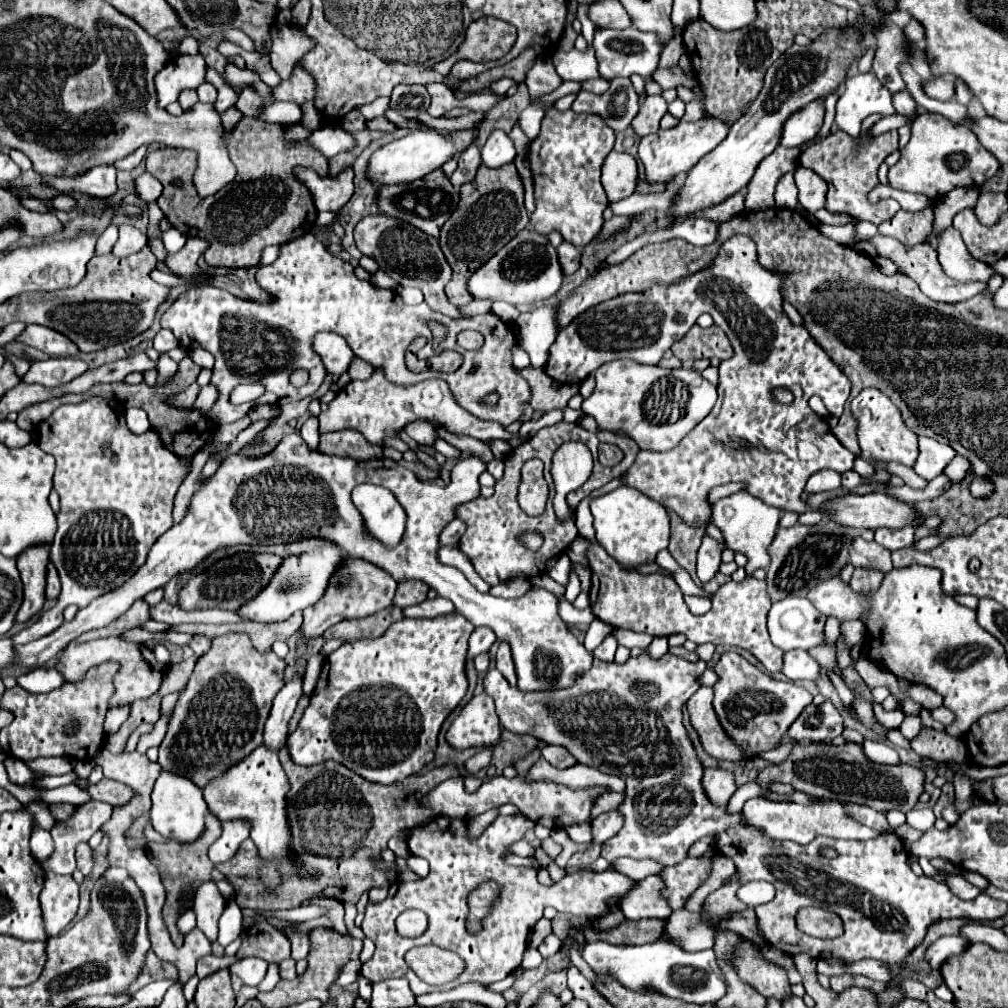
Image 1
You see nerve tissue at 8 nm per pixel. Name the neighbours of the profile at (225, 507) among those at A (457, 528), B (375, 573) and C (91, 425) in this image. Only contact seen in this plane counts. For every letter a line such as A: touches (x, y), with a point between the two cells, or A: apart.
A: touches (443, 529)
B: touches (377, 566)
C: touches (132, 574)

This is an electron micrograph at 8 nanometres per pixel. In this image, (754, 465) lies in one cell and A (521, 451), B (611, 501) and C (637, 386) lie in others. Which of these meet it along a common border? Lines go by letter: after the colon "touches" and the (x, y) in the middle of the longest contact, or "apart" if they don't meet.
A: touches (632, 464)
B: touches (646, 495)
C: touches (690, 430)

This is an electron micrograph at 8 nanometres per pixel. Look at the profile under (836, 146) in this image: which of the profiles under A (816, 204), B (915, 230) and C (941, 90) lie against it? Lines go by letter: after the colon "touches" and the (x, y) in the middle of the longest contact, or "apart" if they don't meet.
A: touches (820, 177)
B: touches (890, 218)
C: apart

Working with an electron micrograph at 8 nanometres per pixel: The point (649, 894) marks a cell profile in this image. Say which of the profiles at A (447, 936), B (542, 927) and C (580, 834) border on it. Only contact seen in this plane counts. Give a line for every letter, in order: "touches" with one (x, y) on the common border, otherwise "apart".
A: touches (628, 890)
B: apart
C: apart

